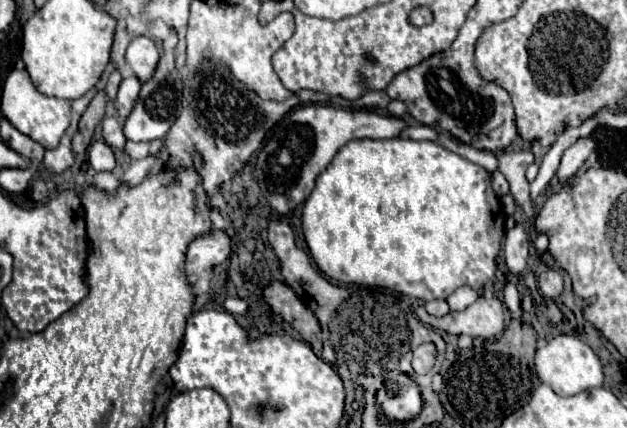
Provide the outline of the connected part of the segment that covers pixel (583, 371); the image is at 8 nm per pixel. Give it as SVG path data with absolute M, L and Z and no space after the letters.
M559 335L537 349L535 371L541 383L549 385L557 395L577 395L579 391L603 385L603 367L595 351L573 335Z

